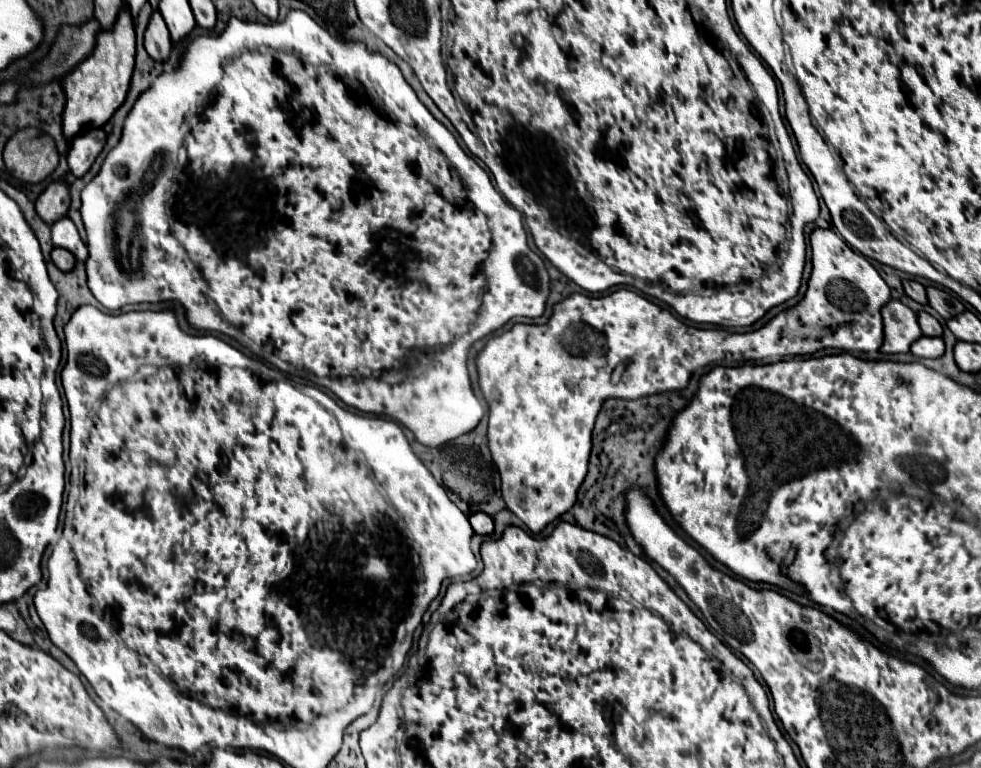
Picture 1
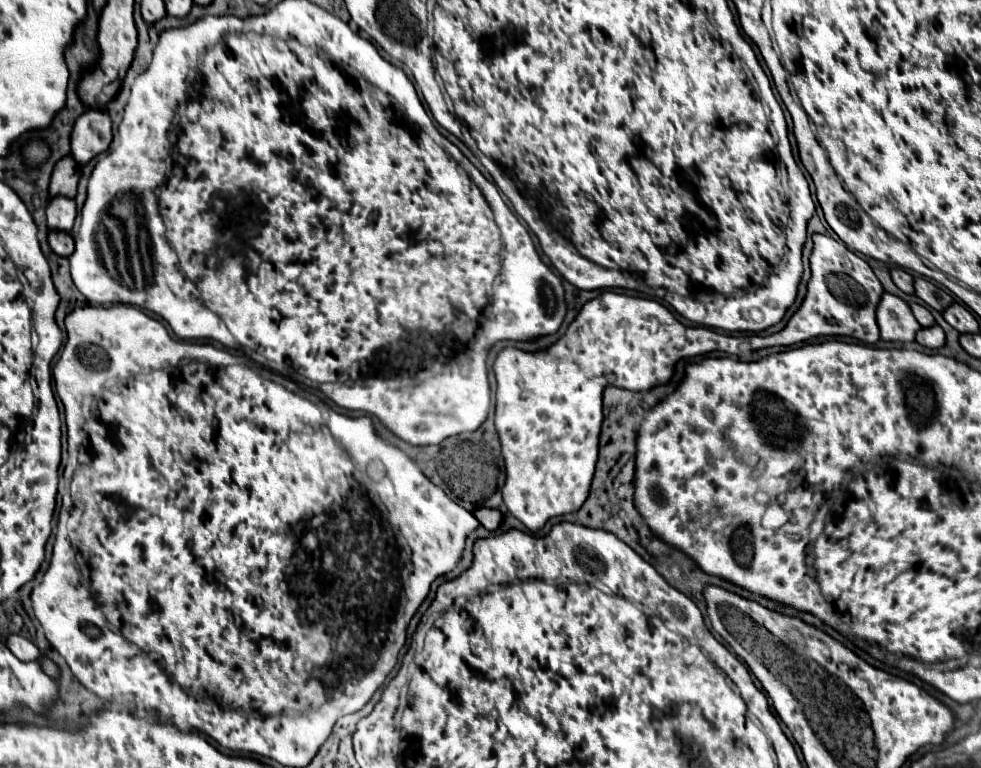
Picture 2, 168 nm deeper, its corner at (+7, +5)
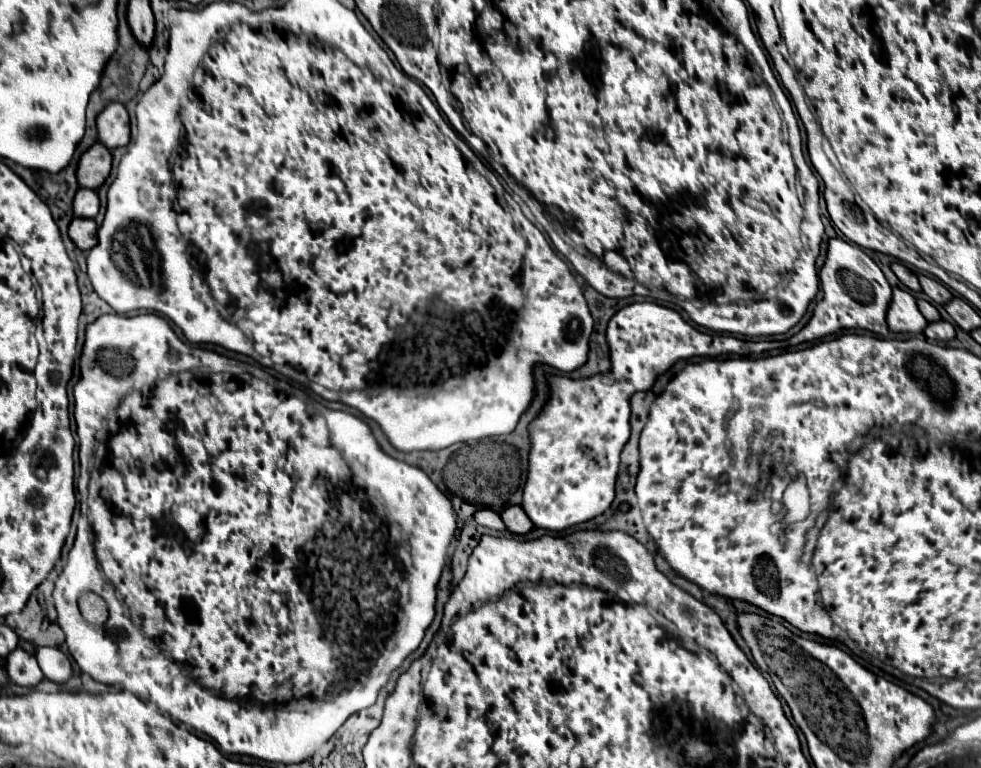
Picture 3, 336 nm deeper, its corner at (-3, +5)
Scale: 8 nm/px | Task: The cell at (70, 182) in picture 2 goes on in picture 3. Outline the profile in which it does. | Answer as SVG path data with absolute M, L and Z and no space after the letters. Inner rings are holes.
M100 142L90 146L78 162L76 168L76 178L80 188L90 188L96 190L104 184L112 168L112 154L108 148L104 148Z

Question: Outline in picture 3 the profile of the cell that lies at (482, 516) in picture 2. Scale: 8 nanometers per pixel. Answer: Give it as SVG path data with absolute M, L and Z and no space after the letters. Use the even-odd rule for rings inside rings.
M510 506L506 508L502 514L500 514L502 522L506 524L506 528L510 532L516 532L516 534L526 534L534 524L530 518L526 518L526 512L520 508L520 506Z

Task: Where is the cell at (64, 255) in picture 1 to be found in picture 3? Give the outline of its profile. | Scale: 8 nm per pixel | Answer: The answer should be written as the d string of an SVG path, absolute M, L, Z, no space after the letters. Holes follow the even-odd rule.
M74 218L68 226L68 236L84 252L90 250L92 246L96 246L96 242L98 242L96 224L94 224L94 220L88 220L88 218Z

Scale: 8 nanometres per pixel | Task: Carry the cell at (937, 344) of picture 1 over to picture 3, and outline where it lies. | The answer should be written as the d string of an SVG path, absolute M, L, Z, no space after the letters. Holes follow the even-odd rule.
M938 320L934 324L928 324L924 328L924 336L930 338L930 340L940 340L940 342L950 342L954 340L956 336L956 330L950 322L944 322L944 320Z

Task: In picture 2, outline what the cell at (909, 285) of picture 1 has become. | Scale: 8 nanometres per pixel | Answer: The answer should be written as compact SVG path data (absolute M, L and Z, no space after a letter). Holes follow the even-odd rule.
M892 268L890 270L890 276L892 276L892 282L904 292L904 294L914 294L914 284L912 284L912 276L902 270L902 268Z

